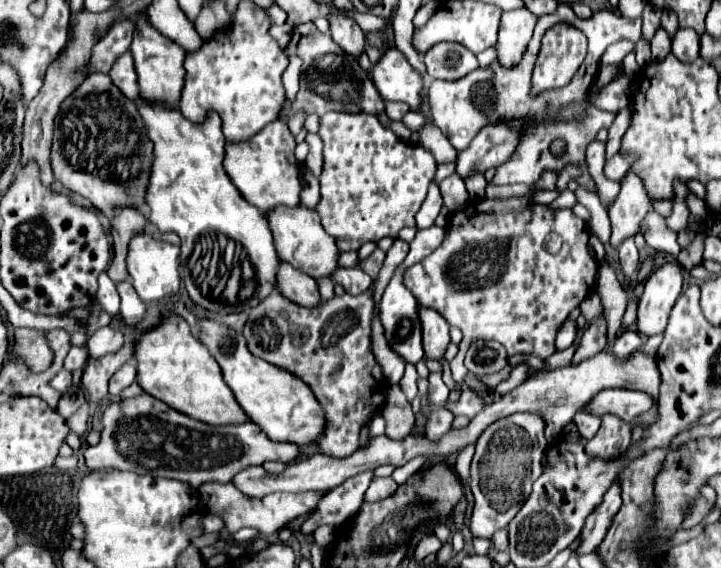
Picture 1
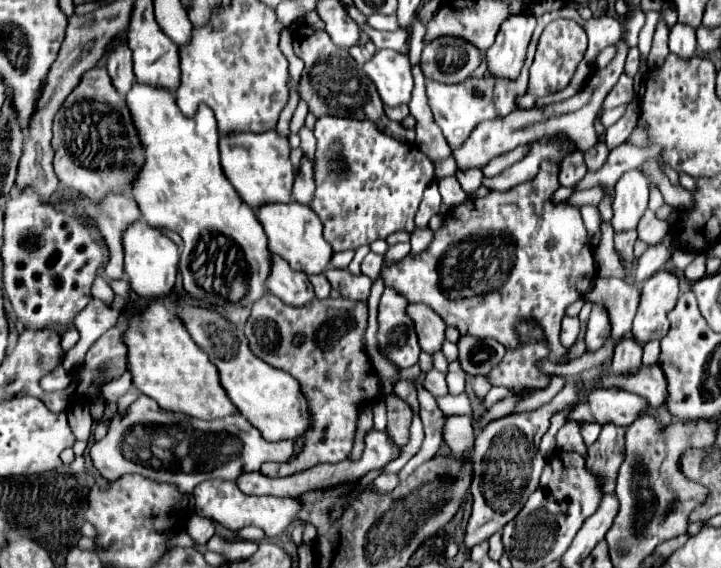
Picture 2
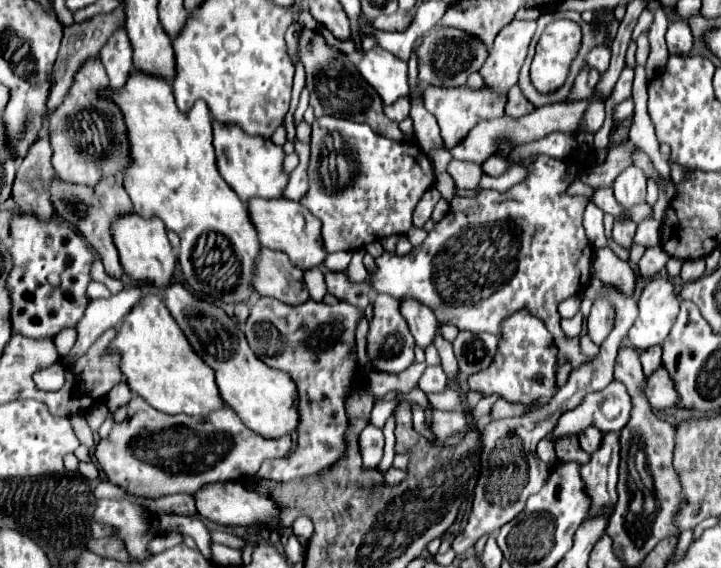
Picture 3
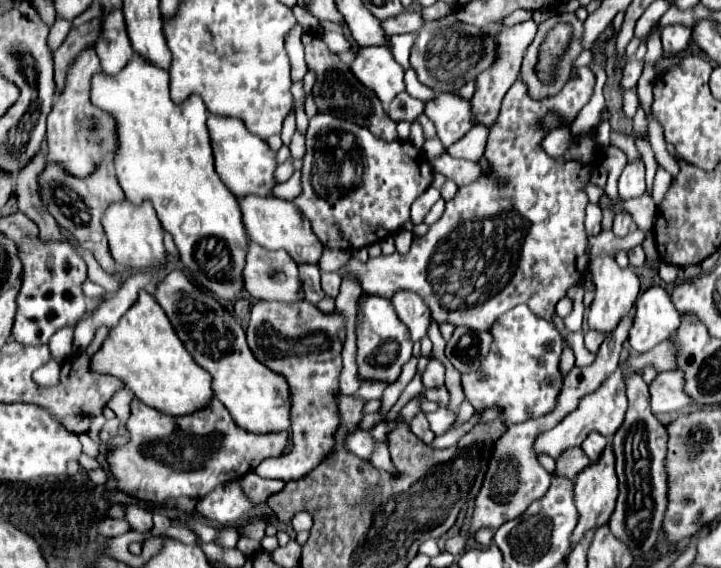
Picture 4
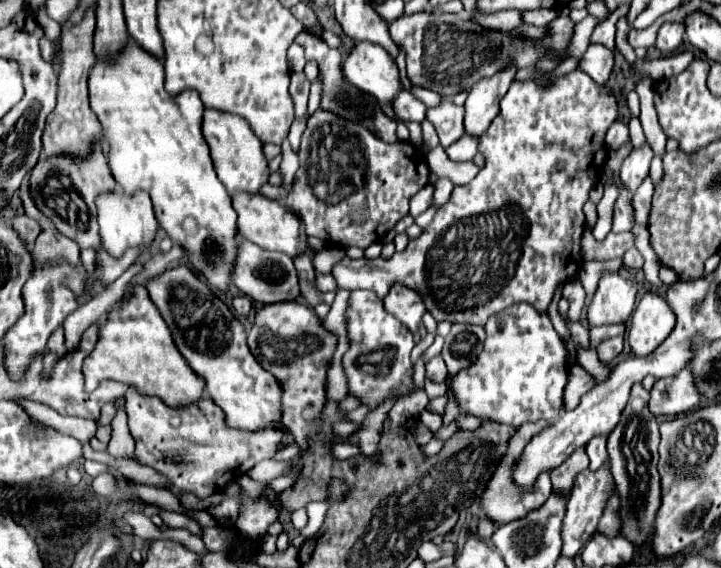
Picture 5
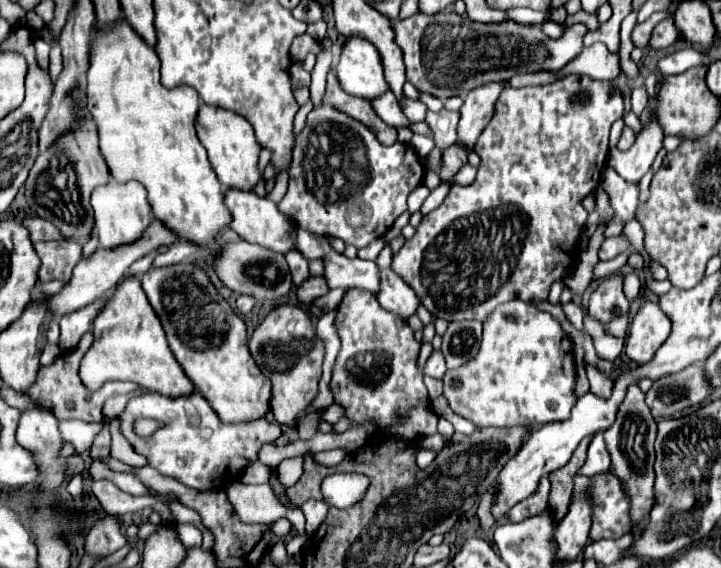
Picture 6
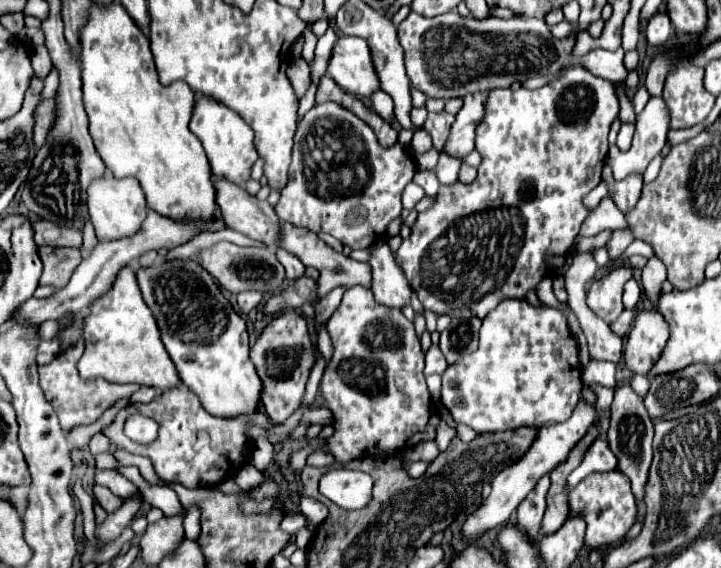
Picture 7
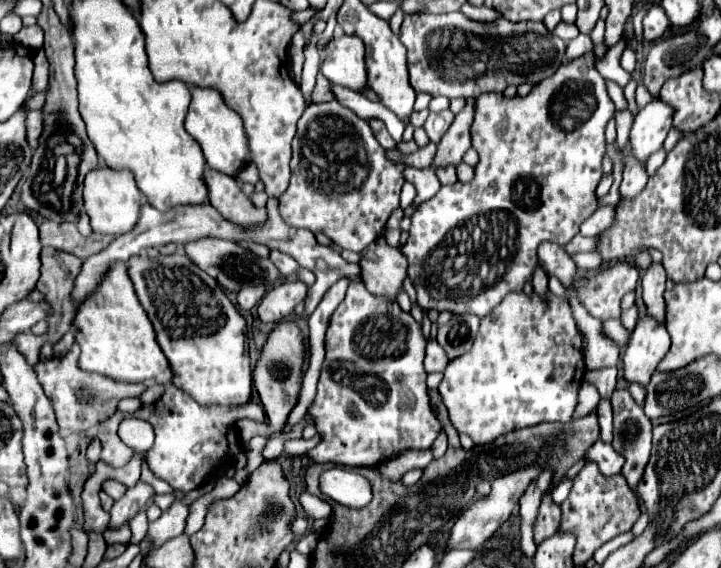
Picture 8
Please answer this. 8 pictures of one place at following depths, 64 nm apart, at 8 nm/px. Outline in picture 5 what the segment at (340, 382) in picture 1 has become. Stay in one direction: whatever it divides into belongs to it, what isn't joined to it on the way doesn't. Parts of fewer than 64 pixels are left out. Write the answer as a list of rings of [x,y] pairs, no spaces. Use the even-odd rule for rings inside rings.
[[[288,300],[288,302],[276,302],[268,304],[256,314],[256,322],[248,334],[248,348],[252,350],[254,358],[260,362],[260,366],[278,378],[282,386],[282,424],[292,432],[294,440],[302,446],[300,456],[292,458],[290,462],[274,462],[264,460],[258,462],[252,470],[248,470],[248,476],[256,482],[268,484],[274,478],[282,476],[290,470],[290,464],[294,462],[298,468],[302,466],[302,454],[306,452],[308,444],[306,438],[316,432],[318,416],[322,406],[326,404],[324,396],[324,380],[326,370],[332,358],[332,352],[336,348],[336,336],[326,332],[320,326],[320,318],[314,314],[312,308]]]

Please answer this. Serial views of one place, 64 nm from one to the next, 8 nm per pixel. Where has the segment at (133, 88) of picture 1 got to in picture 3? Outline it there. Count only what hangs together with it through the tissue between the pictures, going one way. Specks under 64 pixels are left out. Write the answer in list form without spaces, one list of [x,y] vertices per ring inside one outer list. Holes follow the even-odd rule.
[[[120,26],[120,30],[108,38],[104,50],[100,50],[100,60],[110,78],[110,86],[122,88],[132,70],[132,48],[124,26]]]

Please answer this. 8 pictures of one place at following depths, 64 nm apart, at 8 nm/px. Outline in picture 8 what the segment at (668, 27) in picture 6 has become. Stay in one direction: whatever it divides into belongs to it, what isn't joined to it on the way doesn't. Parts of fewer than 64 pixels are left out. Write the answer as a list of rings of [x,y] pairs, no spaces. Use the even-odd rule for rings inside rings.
[[[654,2],[654,4],[648,8],[646,16],[642,18],[644,38],[646,38],[646,40],[656,40],[656,38],[660,38],[660,36],[666,32],[666,28],[668,28],[668,26],[670,26],[668,16],[664,14],[662,6]]]

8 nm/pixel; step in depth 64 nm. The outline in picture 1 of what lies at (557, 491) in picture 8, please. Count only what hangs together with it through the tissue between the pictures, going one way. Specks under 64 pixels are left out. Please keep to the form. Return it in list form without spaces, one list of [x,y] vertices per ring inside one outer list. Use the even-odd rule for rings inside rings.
[[[584,408],[576,412],[574,422],[576,422],[576,426],[578,426],[578,432],[580,432],[582,438],[586,438],[586,440],[592,440],[592,438],[596,436],[596,430],[600,428],[600,418],[588,414]]]

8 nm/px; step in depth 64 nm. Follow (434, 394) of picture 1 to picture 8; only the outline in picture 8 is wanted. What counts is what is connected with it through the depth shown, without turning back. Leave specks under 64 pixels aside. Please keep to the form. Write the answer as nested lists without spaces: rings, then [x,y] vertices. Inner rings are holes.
[[[430,340],[426,346],[426,360],[424,360],[426,372],[442,372],[446,364],[448,364],[448,356],[444,354],[444,348],[440,348],[436,340]]]

